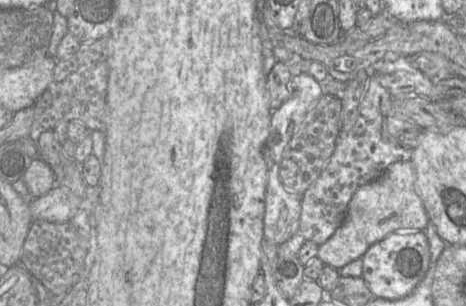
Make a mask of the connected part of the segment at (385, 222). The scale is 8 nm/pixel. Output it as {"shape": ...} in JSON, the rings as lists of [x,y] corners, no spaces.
{"shape":[[[397,161],[386,167],[381,176],[360,186],[353,194],[346,216],[335,233],[318,247],[317,256],[335,269],[361,258],[374,243],[397,229],[425,229],[428,213],[415,190],[416,171],[413,163]]]}

